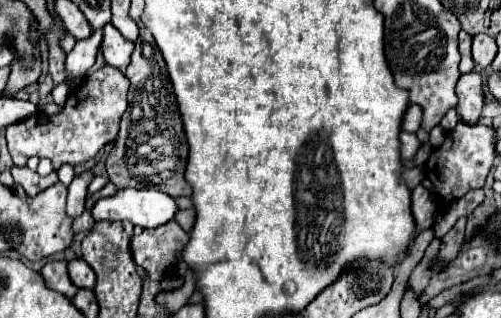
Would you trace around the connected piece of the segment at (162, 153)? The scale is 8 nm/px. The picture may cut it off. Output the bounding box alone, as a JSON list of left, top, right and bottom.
[105,29,189,197]

